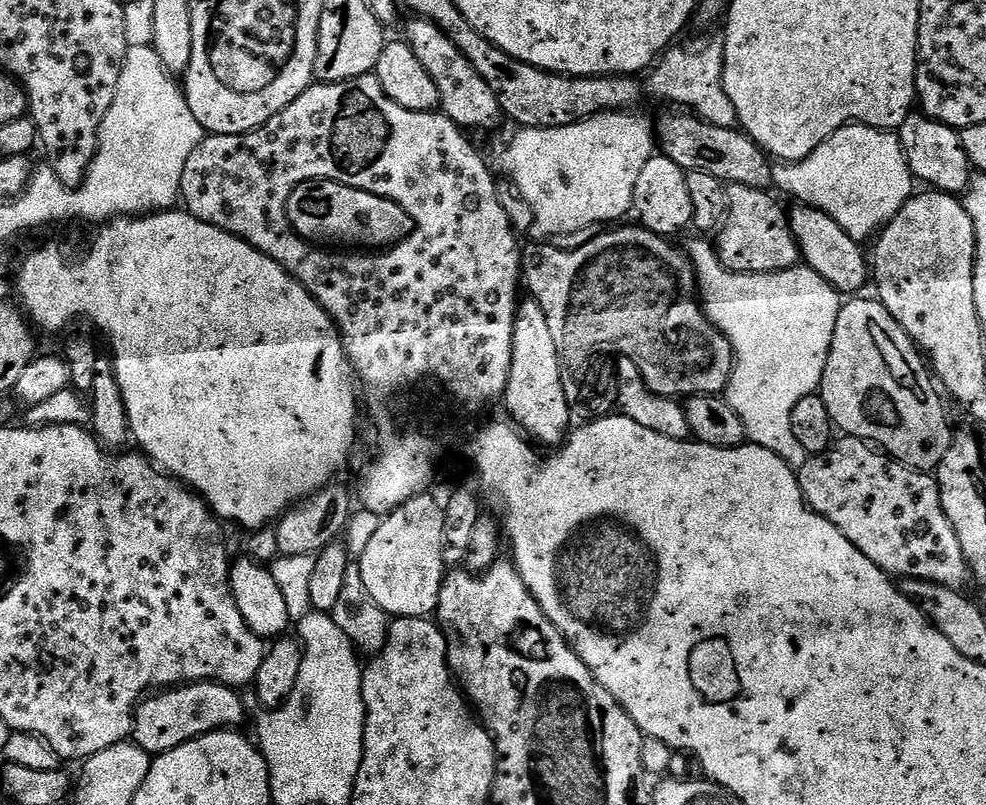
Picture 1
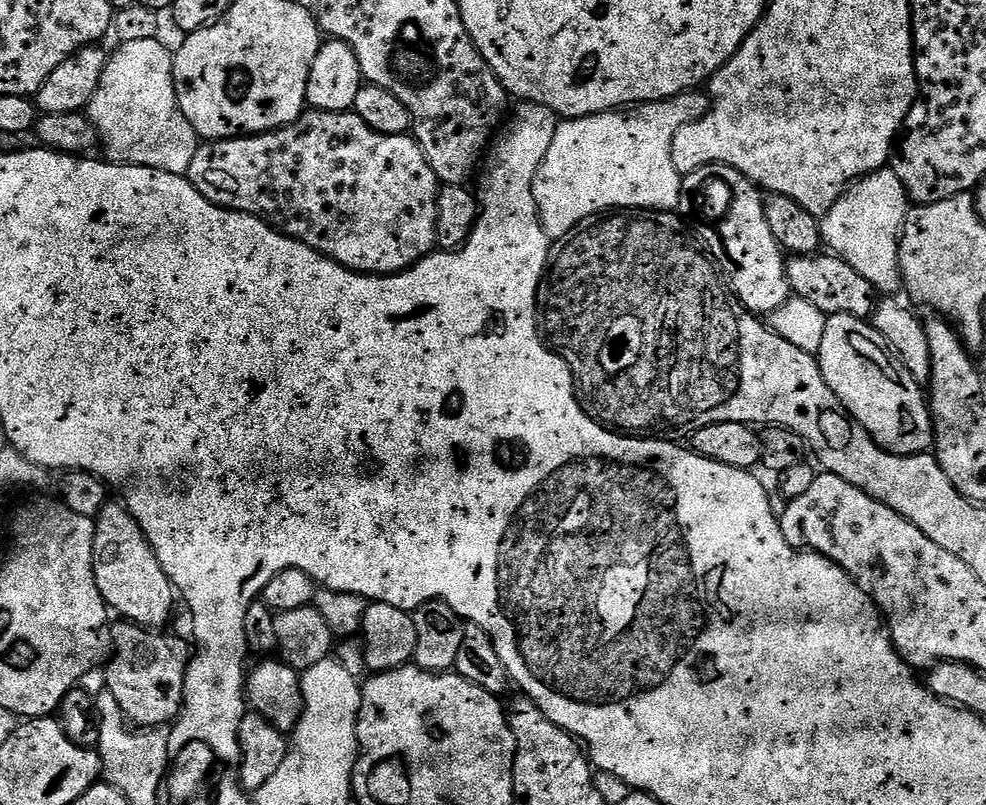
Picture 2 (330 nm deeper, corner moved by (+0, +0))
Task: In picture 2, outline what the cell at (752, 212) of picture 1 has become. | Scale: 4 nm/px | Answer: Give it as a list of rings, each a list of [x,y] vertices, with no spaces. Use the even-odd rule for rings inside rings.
[[[813,254],[810,256],[792,256],[787,261],[788,287],[805,300],[803,303],[809,309],[817,308],[829,316],[859,316],[871,317],[877,303],[878,293],[865,276],[858,274],[854,266],[835,254]]]

